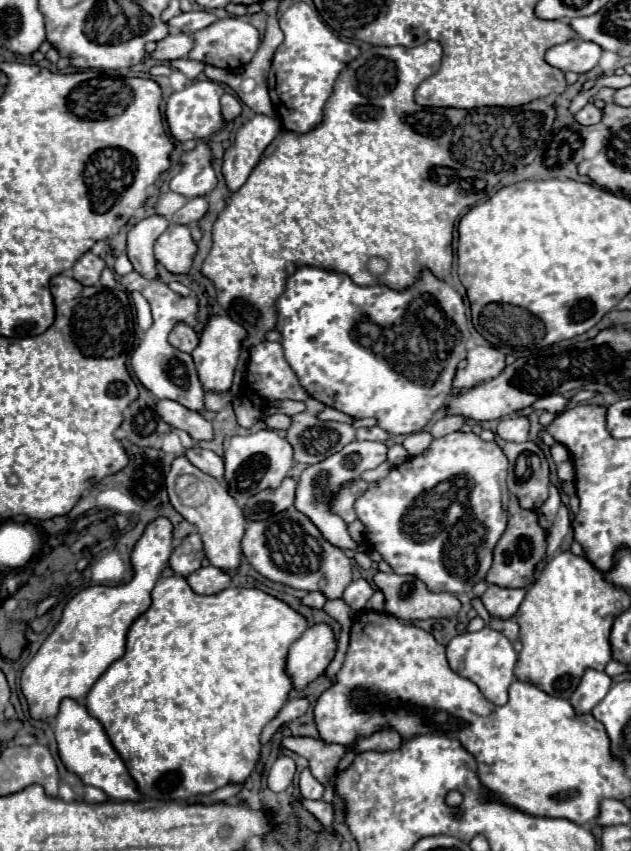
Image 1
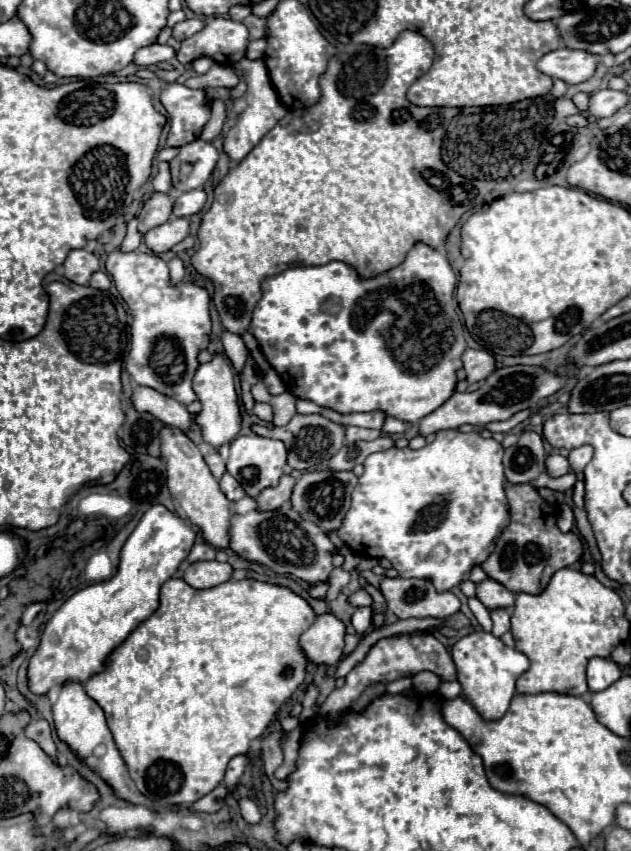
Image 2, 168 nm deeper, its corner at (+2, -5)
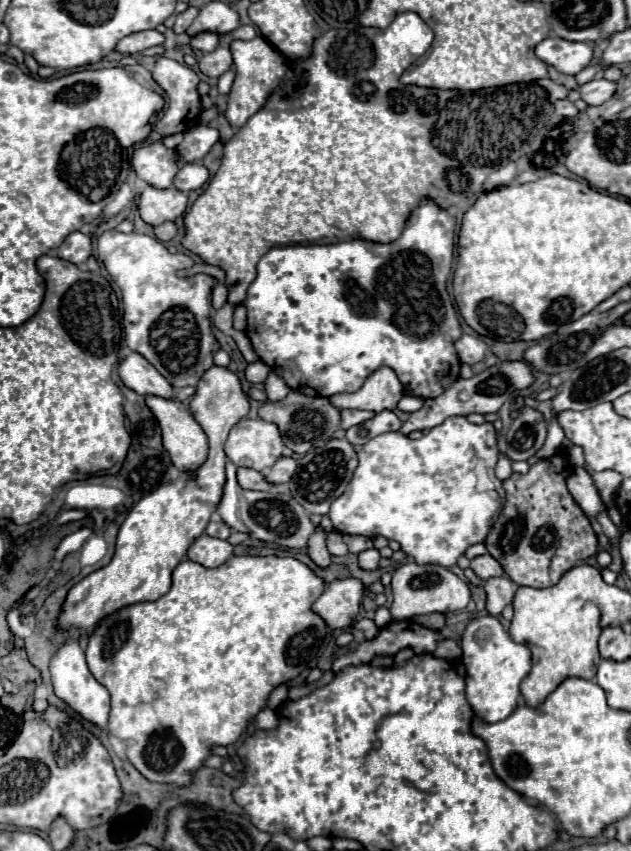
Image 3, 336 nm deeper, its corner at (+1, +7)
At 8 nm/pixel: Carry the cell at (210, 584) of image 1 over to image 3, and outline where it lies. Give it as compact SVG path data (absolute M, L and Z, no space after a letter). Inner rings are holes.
M200 535L188 549L188 559L206 569L218 567L230 557L232 557L232 545L228 541L214 539L208 535Z

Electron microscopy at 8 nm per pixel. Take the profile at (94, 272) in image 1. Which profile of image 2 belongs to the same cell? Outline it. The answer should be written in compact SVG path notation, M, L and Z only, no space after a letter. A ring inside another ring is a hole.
M73 249L69 251L65 263L63 263L63 269L65 269L65 277L77 285L87 285L91 275L95 271L99 271L99 259L93 255L93 253L87 253L85 249Z

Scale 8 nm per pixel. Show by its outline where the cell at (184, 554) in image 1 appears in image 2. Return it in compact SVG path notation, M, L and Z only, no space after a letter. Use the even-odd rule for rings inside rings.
M197 541L195 545L193 545L193 549L191 549L191 553L189 553L189 561L209 561L209 559L215 559L215 549L209 545L209 543L205 543L205 541Z

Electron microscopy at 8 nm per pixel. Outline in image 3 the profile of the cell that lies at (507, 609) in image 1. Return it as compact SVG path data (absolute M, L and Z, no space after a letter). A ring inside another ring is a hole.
M488 553L482 555L482 557L472 559L472 561L470 561L470 569L472 569L480 579L484 579L484 581L488 581L490 577L502 577L502 575L504 575L502 565L500 565L494 557L490 557Z

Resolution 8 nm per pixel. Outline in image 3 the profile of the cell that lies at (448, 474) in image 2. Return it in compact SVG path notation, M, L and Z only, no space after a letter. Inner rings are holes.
M448 417L444 423L440 423L438 427L430 429L426 435L422 435L420 439L410 439L408 435L404 433L382 433L374 439L370 439L362 451L358 453L358 467L354 471L354 477L350 481L350 485L346 487L344 495L338 497L332 507L330 507L330 521L334 525L334 529L338 533L348 533L348 535L362 535L362 537L386 537L388 541L398 541L400 543L400 549L406 553L406 557L414 559L418 565L442 565L446 569L450 569L452 565L458 563L458 559L466 553L466 549L470 545L476 545L476 543L484 543L492 523L494 523L494 517L498 517L500 509L502 509L502 501L504 501L504 487L502 487L502 481L494 475L494 467L496 467L496 461L498 461L498 445L496 445L496 429L492 423L482 423L482 425L474 425L470 423L466 417ZM486 481L492 481L494 489L488 489L486 487Z

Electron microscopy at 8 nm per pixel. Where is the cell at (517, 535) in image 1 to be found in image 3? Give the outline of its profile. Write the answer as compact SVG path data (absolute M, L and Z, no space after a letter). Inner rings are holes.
M556 453L550 459L540 459L526 475L512 473L504 481L506 505L492 525L484 545L488 553L502 565L506 575L518 585L550 587L574 567L578 561L596 553L598 539L588 517L566 489L566 479L572 473L566 453Z

